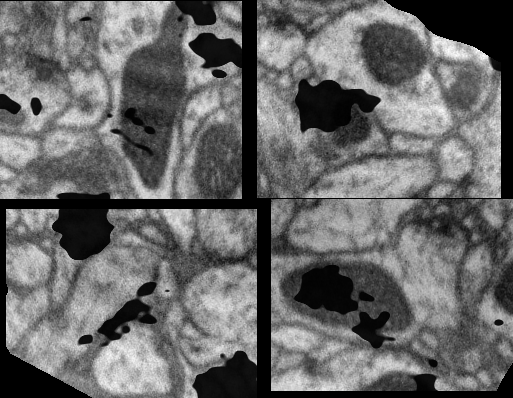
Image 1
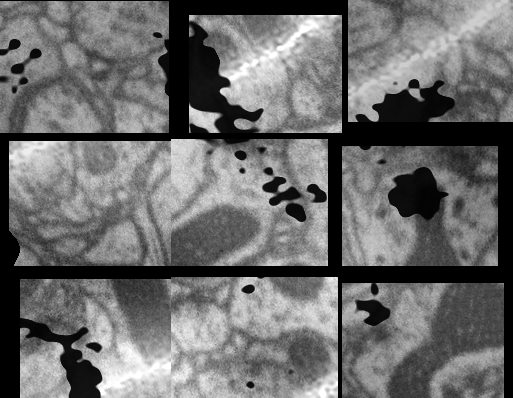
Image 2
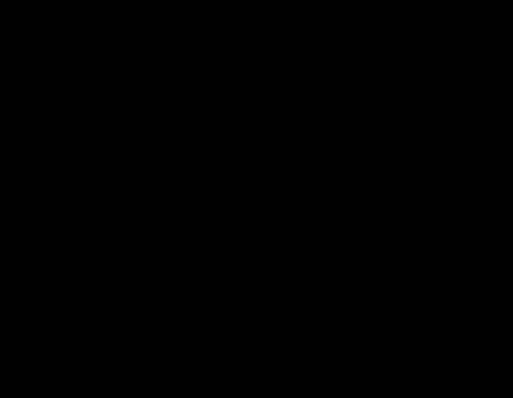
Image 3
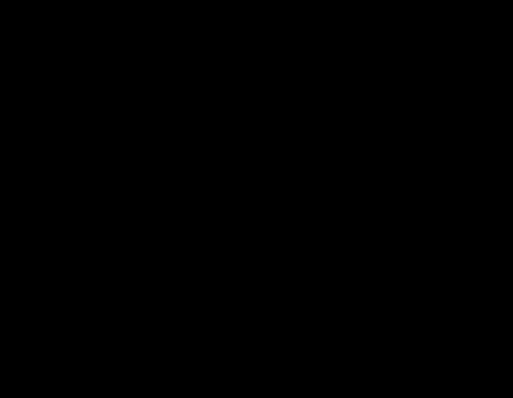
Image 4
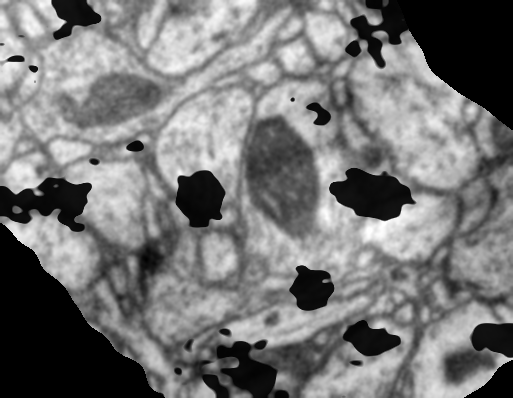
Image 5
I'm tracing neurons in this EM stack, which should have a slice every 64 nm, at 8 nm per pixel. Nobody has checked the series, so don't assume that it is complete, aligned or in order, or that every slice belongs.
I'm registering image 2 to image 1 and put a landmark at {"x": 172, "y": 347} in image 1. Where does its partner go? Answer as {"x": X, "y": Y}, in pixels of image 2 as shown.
{"x": 86, "y": 89}

